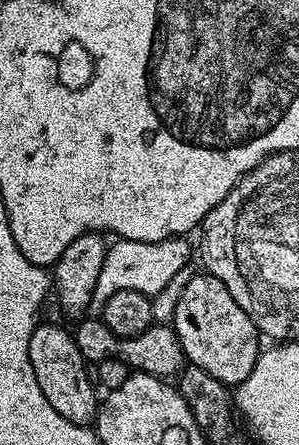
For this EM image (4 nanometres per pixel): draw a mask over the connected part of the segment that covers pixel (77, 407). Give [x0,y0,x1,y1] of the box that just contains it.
[30,323,98,426]

